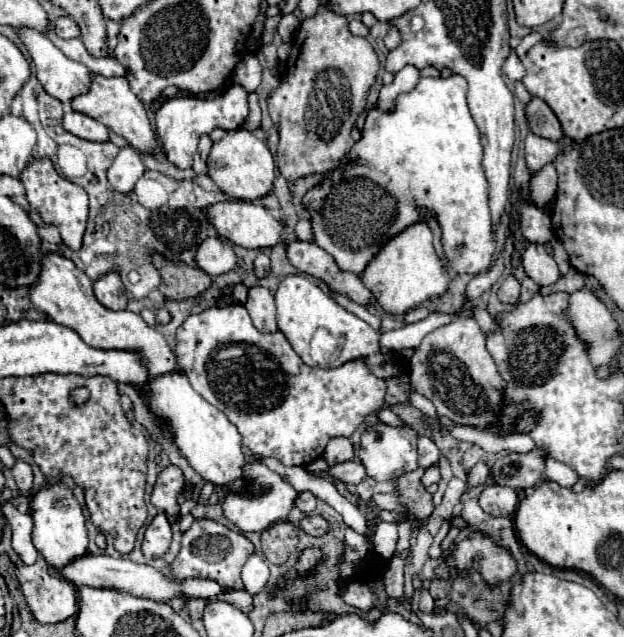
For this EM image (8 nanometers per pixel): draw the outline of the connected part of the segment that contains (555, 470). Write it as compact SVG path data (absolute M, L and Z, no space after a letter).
M546 456L546 478L554 480L560 486L566 486L566 488L574 486L578 482L578 476L570 466L566 466L566 464L550 458L550 456Z

